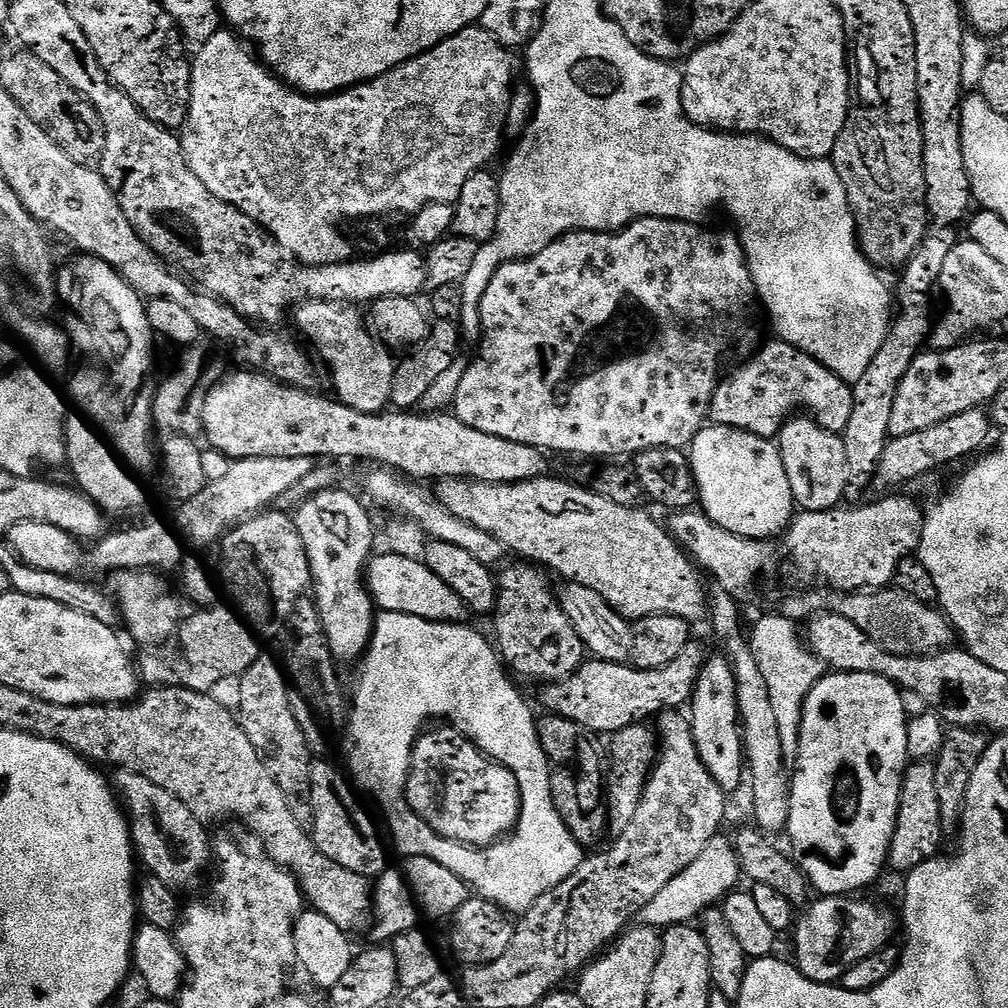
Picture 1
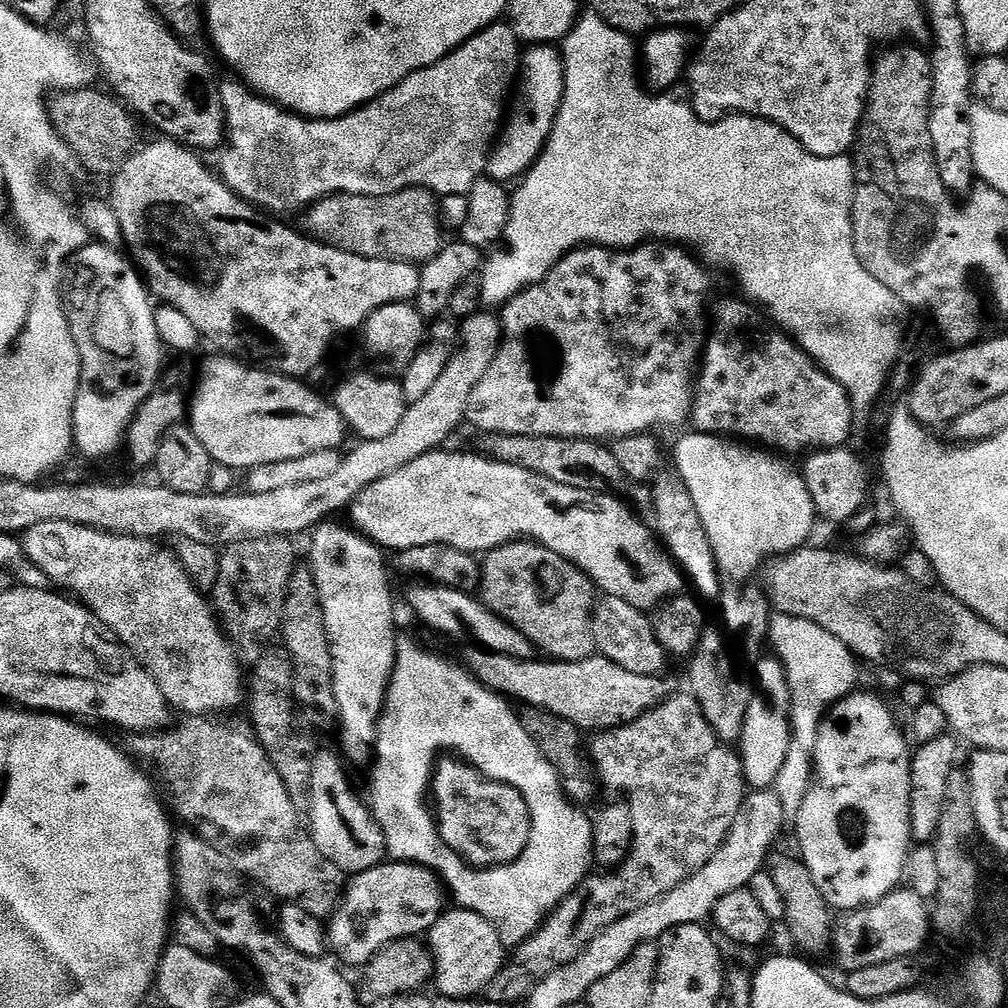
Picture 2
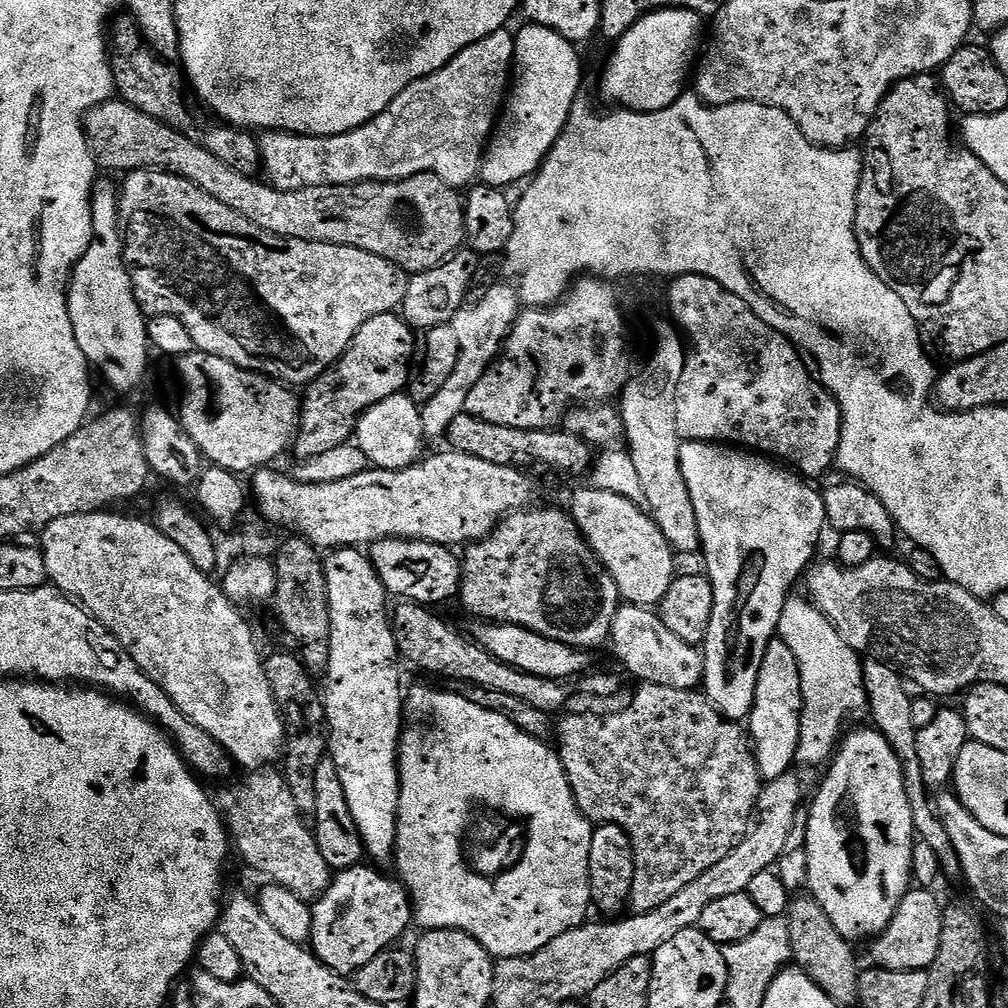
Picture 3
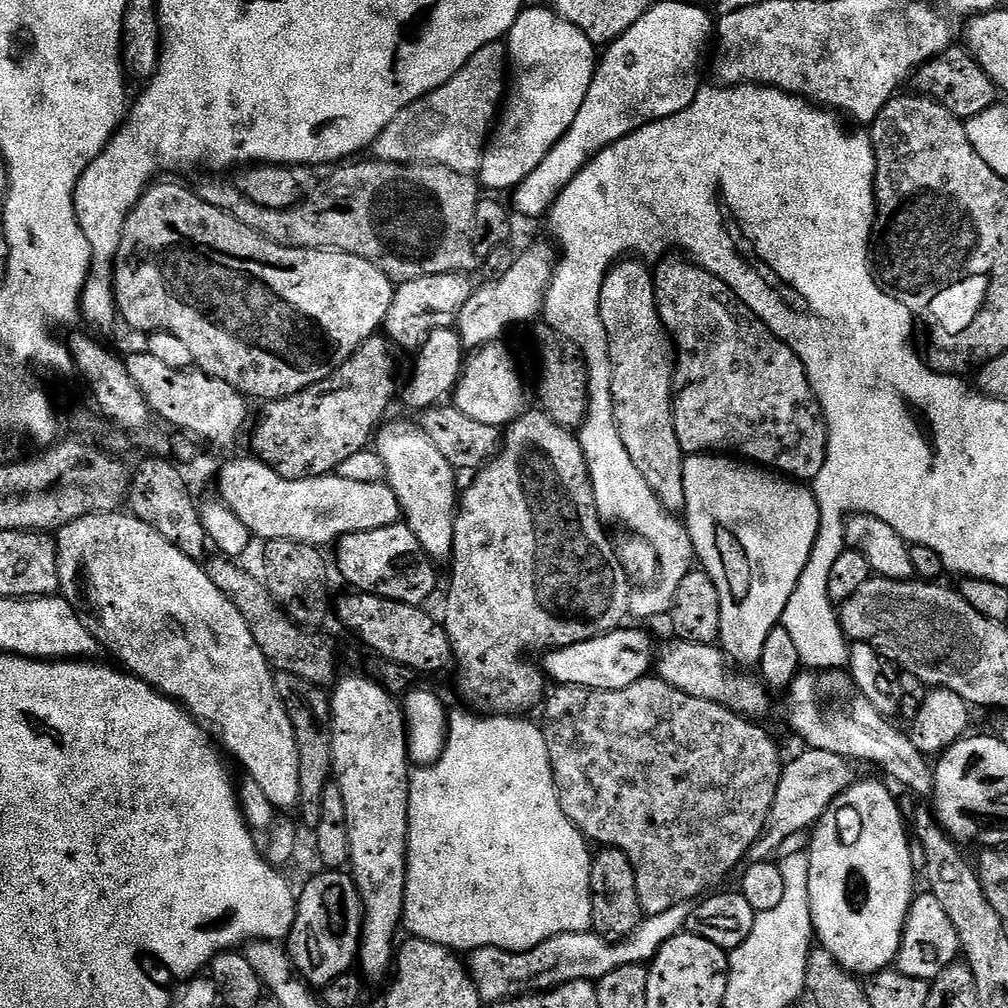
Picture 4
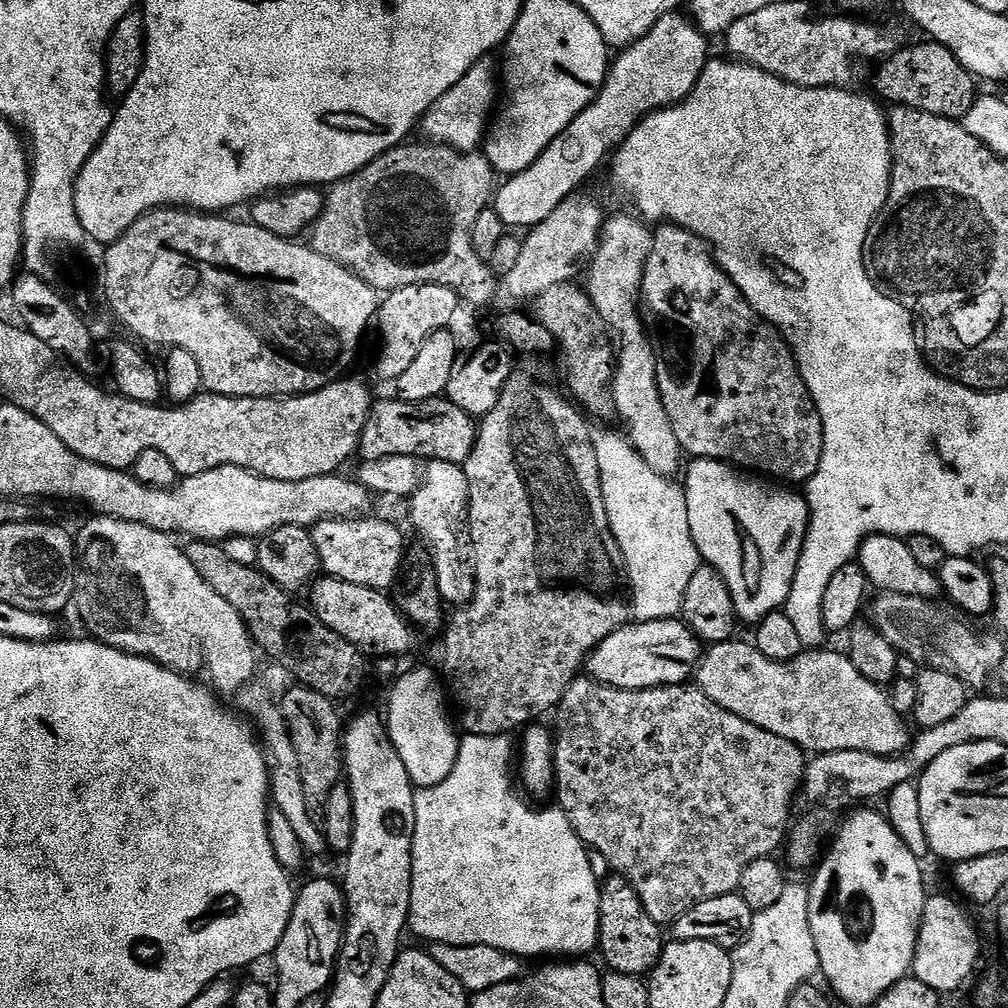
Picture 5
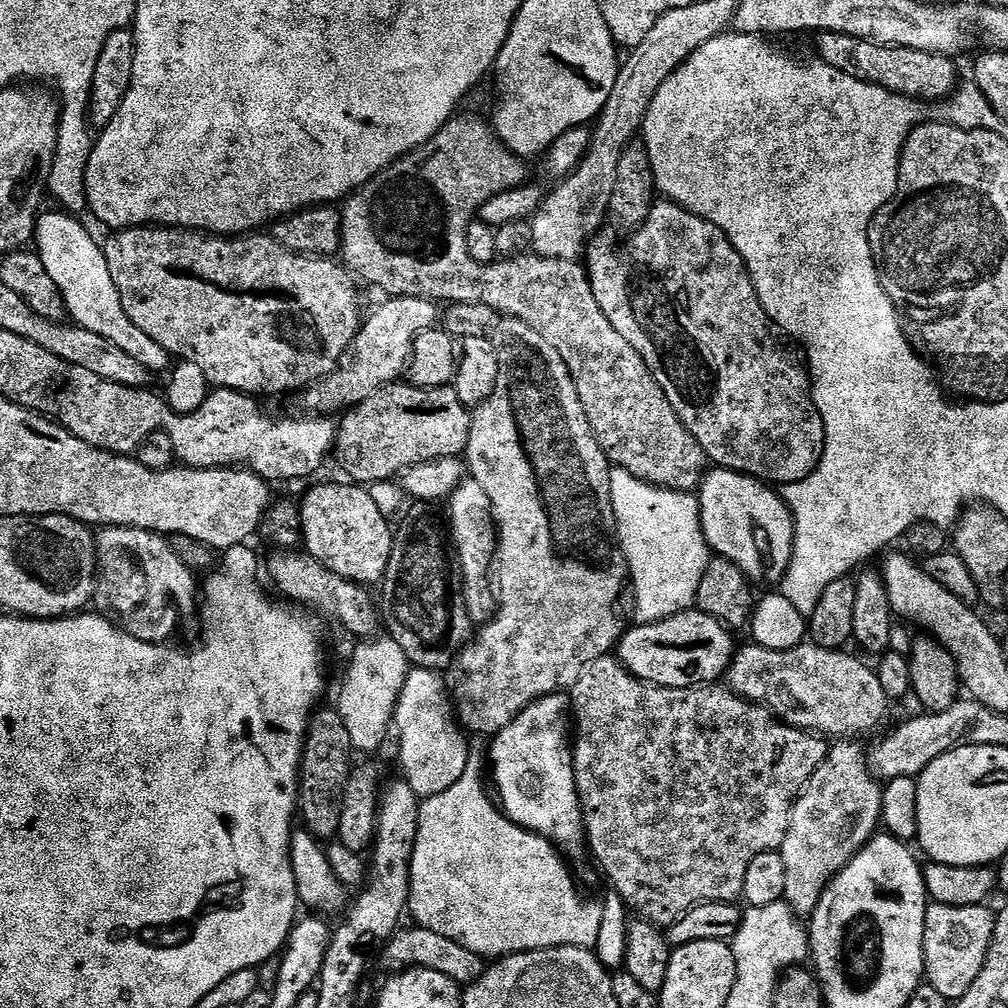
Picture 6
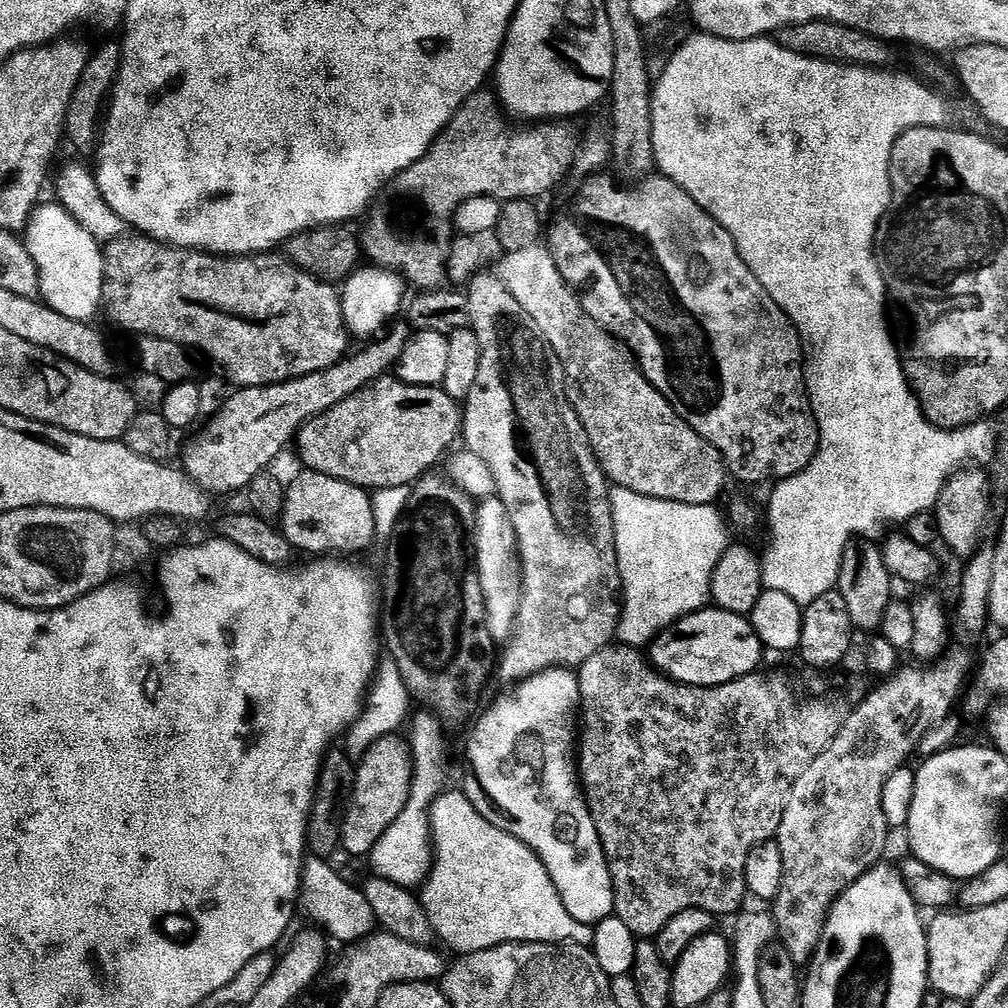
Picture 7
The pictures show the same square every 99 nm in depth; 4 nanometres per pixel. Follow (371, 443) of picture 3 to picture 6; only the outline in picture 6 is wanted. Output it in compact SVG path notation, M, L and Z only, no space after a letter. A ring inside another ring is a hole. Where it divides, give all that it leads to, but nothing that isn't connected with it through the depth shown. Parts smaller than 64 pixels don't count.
M471 476L460 481L459 487L449 496L448 506L450 506L450 534L456 553L458 568L462 570L462 591L466 602L467 612L475 625L483 626L492 620L498 605L495 593L491 590L489 574L493 567L496 555L496 545L498 537L494 529L492 519L492 507L490 498L486 495L477 480Z

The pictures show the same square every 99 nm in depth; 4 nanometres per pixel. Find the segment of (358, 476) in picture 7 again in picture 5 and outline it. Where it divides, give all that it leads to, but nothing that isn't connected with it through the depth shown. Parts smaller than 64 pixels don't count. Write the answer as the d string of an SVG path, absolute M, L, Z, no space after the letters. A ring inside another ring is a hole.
M399 398L377 399L360 435L359 455L364 460L391 456L414 456L421 461L441 460L463 466L470 458L478 437L477 421L447 398L406 402Z

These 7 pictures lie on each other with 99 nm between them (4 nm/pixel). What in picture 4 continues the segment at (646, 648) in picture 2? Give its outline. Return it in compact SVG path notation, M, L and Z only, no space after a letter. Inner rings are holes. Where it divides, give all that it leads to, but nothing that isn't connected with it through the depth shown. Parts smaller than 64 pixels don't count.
M679 638L673 641L673 644L666 645L661 652L659 649L658 659L654 664L654 672L659 679L682 690L682 694L690 694L690 698L706 698L706 702L720 704L723 708L729 708L731 712L736 712L745 718L760 718L756 716L762 715L767 710L770 689L759 675L748 670L737 670L731 663L726 662L723 651L716 644L691 644Z

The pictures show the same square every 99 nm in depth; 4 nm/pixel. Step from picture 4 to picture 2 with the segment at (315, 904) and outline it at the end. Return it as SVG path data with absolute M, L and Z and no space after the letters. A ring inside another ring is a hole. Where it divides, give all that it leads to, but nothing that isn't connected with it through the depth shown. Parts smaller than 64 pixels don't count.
M385 862L365 872L357 872L347 881L344 894L326 928L331 951L336 951L348 964L367 966L374 954L381 952L390 942L420 938L427 934L446 911L444 896L446 900L446 889L440 877L420 864Z

